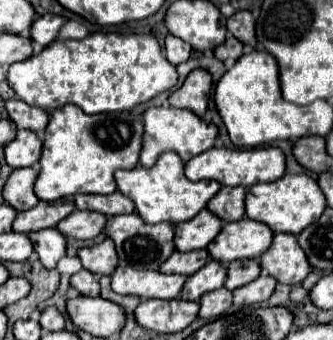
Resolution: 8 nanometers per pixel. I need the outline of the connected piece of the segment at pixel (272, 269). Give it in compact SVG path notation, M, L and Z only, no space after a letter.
M286 233L274 235L272 245L268 247L268 251L264 251L264 255L260 255L258 263L262 269L266 269L270 277L286 285L302 283L306 275L312 271L296 237Z

